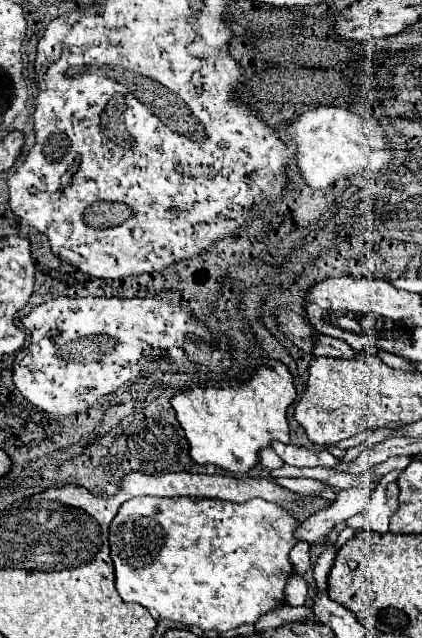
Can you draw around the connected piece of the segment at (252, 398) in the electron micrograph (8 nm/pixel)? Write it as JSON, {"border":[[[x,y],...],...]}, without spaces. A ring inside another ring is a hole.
{"border":[[[266,360],[266,366],[242,386],[206,388],[178,392],[178,422],[190,442],[190,458],[196,464],[214,464],[226,472],[248,474],[260,464],[260,450],[274,440],[290,444],[290,428],[286,410],[296,400],[296,386],[290,370]]]}

